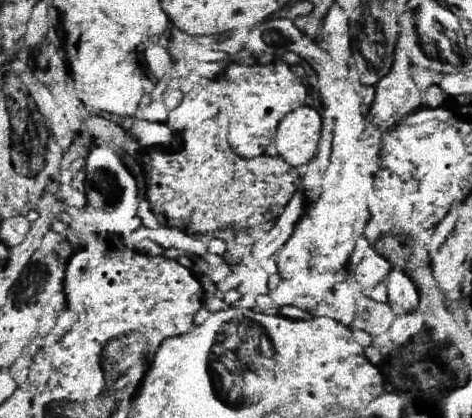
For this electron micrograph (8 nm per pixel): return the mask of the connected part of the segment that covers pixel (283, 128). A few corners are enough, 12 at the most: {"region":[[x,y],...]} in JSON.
{"region":[[303,104],[275,134],[279,156],[295,168],[317,150],[321,116]]}

